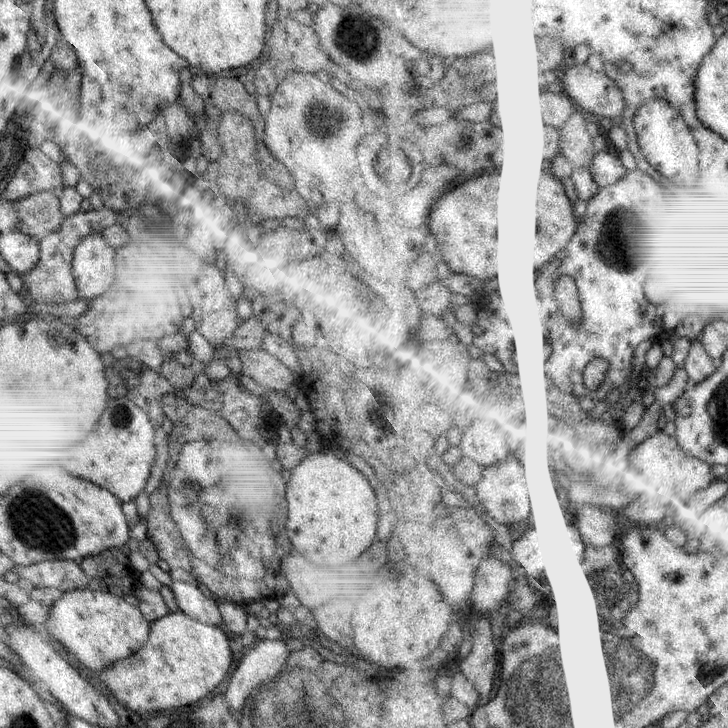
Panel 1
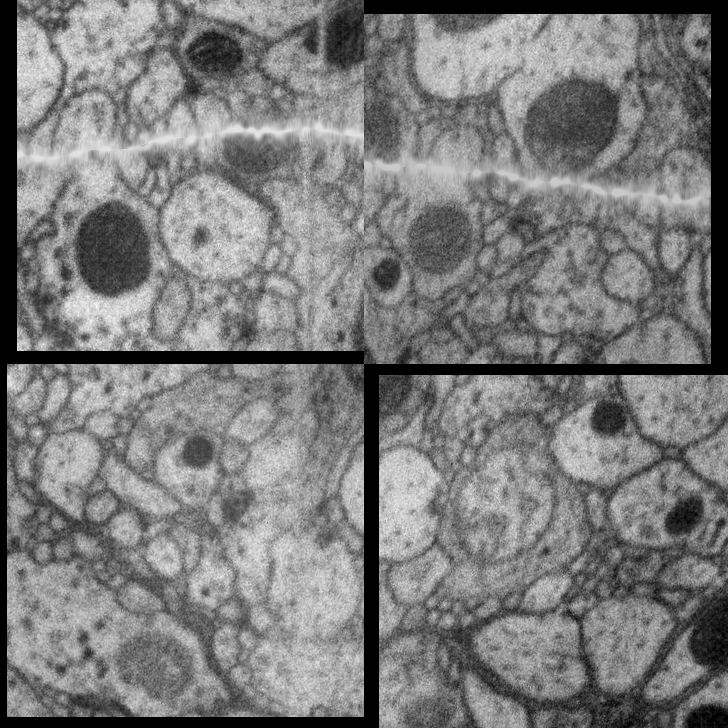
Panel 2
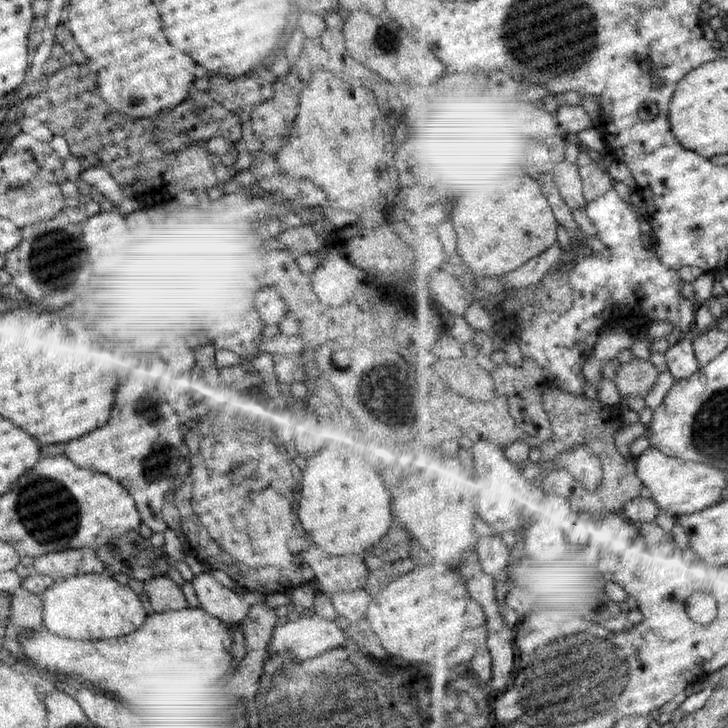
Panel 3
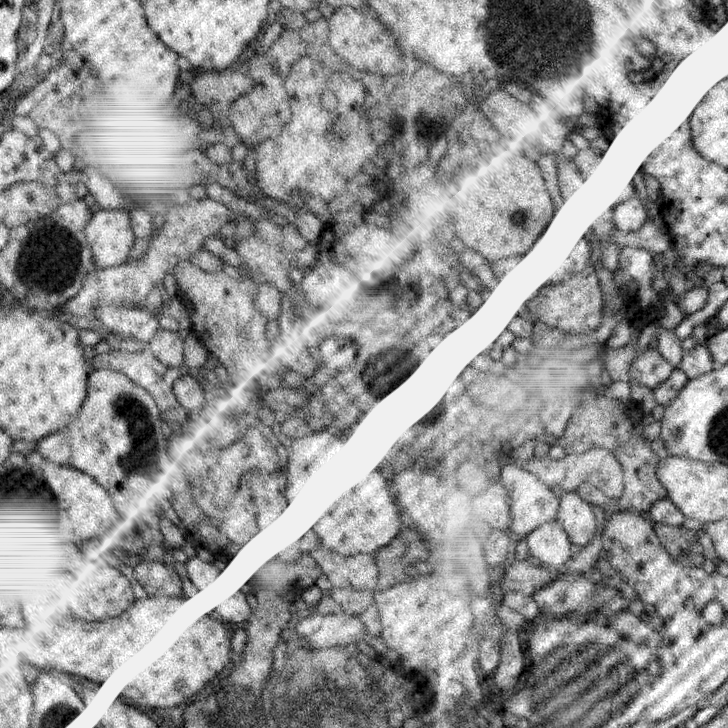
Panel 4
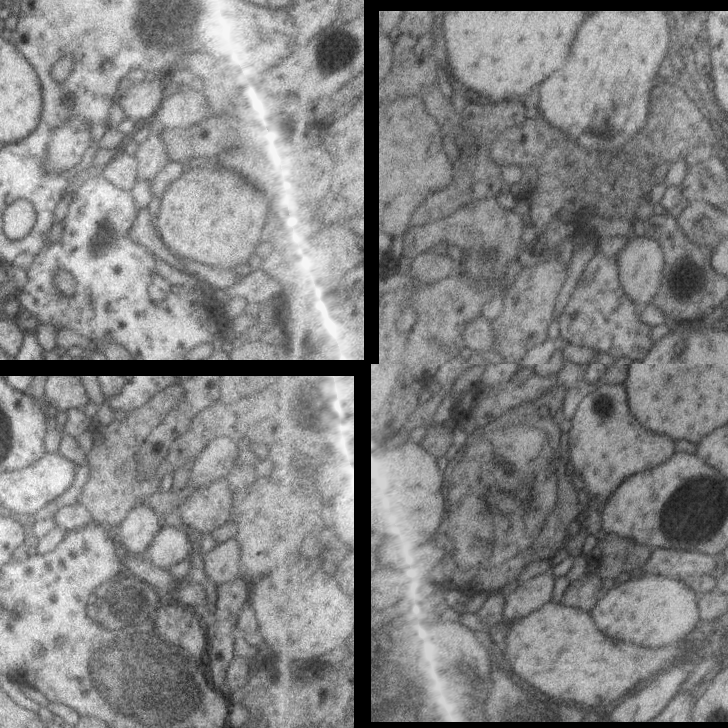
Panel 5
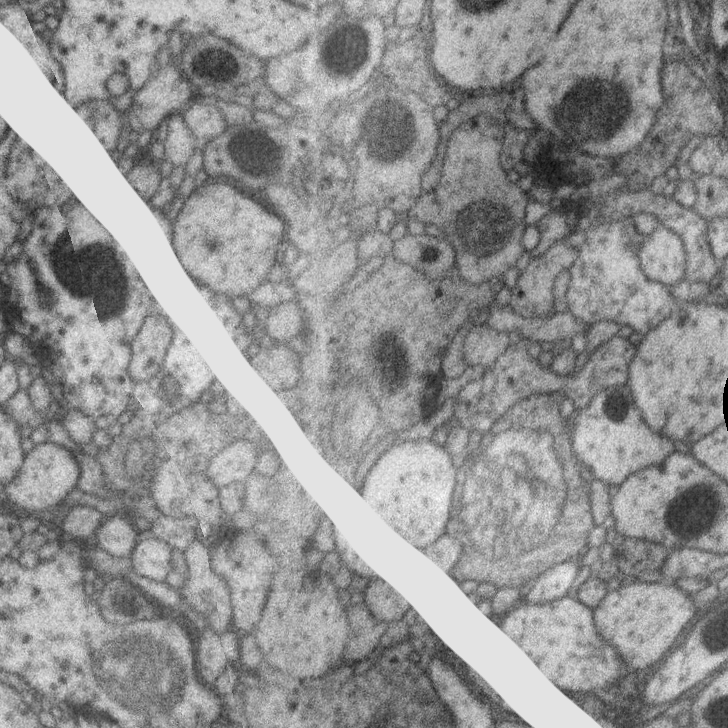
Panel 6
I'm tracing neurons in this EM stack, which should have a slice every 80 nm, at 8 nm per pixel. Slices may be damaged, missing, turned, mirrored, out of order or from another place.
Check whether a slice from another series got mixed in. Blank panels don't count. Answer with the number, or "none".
none

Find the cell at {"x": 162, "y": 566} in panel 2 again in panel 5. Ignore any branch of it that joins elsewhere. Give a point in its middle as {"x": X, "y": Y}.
{"x": 169, "y": 546}

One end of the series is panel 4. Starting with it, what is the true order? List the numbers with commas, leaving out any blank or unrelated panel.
4, 3, 5, 1, 6, 2

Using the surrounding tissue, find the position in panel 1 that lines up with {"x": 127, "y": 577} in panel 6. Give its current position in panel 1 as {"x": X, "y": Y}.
{"x": 597, "y": 572}

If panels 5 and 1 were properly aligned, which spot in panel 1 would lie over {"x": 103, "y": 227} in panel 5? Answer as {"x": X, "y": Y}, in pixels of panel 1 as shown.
{"x": 623, "y": 226}

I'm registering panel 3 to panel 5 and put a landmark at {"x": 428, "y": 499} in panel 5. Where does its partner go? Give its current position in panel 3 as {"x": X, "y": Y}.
{"x": 314, "y": 500}

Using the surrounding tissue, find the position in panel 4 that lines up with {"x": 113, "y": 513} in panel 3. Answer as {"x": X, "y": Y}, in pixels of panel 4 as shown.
{"x": 90, "y": 507}

